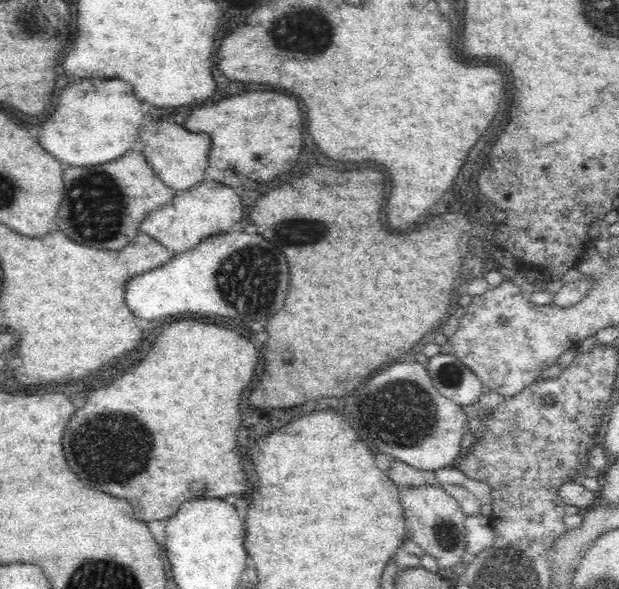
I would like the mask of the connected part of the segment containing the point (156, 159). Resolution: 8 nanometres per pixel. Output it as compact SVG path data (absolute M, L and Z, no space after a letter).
M170 121L170 124L146 124L137 137L137 142L142 144L142 154L156 176L174 191L188 191L206 178L205 170L211 146L207 134L186 130Z

